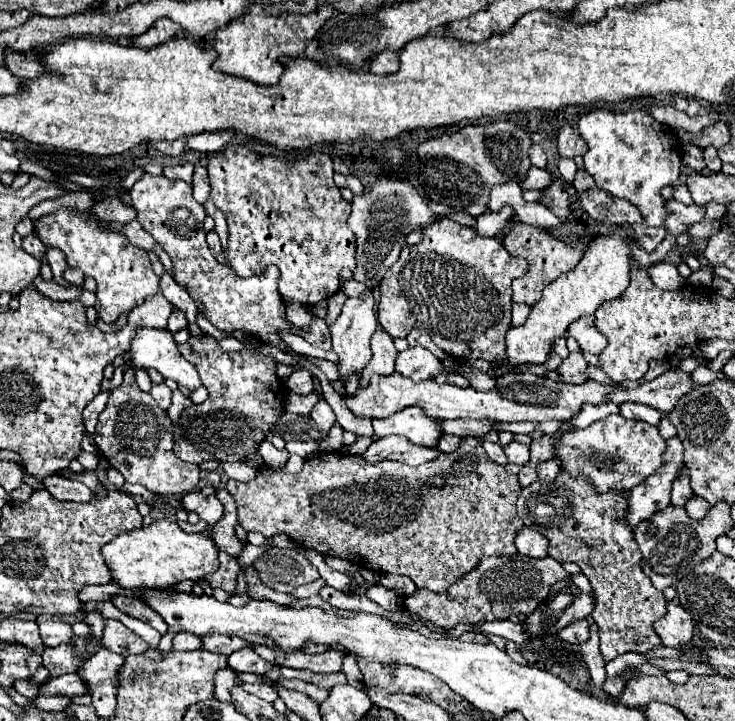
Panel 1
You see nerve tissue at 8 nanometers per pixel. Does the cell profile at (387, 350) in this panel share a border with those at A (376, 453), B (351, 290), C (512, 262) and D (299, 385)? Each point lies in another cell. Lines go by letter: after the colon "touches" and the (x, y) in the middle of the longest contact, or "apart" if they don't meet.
A: apart
B: apart
C: touches (386, 331)
D: apart

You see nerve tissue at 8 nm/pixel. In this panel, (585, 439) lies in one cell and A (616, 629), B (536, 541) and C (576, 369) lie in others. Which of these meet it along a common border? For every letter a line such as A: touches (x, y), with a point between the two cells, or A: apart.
A: touches (591, 483)
B: apart
C: apart

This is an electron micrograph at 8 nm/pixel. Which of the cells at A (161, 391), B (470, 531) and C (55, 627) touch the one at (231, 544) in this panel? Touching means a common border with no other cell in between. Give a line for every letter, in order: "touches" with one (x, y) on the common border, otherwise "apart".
A: apart
B: touches (234, 503)
C: apart

